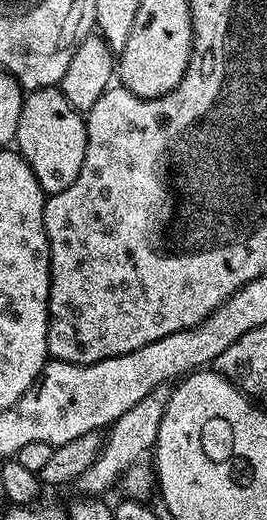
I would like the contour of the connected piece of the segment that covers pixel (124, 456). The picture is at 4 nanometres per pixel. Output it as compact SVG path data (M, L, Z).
M163 385L152 389L144 401L137 405L132 405L124 417L120 417L116 422L110 424L108 432L105 434L100 457L92 461L82 476L78 478L76 487L82 491L81 494L86 497L102 497L110 486L117 484L124 472L134 463L145 460L154 450L154 442L160 433L160 421L164 421L164 409L170 400L171 388Z

